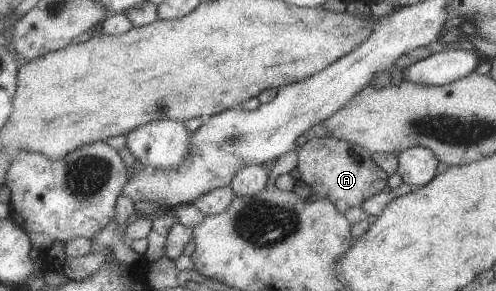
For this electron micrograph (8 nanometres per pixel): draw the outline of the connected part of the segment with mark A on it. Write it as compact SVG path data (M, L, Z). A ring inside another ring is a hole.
M327 136L313 138L302 145L298 156L301 180L313 191L308 199L330 198L343 213L347 208L360 206L368 197L383 192L390 184L389 173L376 163L373 154L345 140Z

